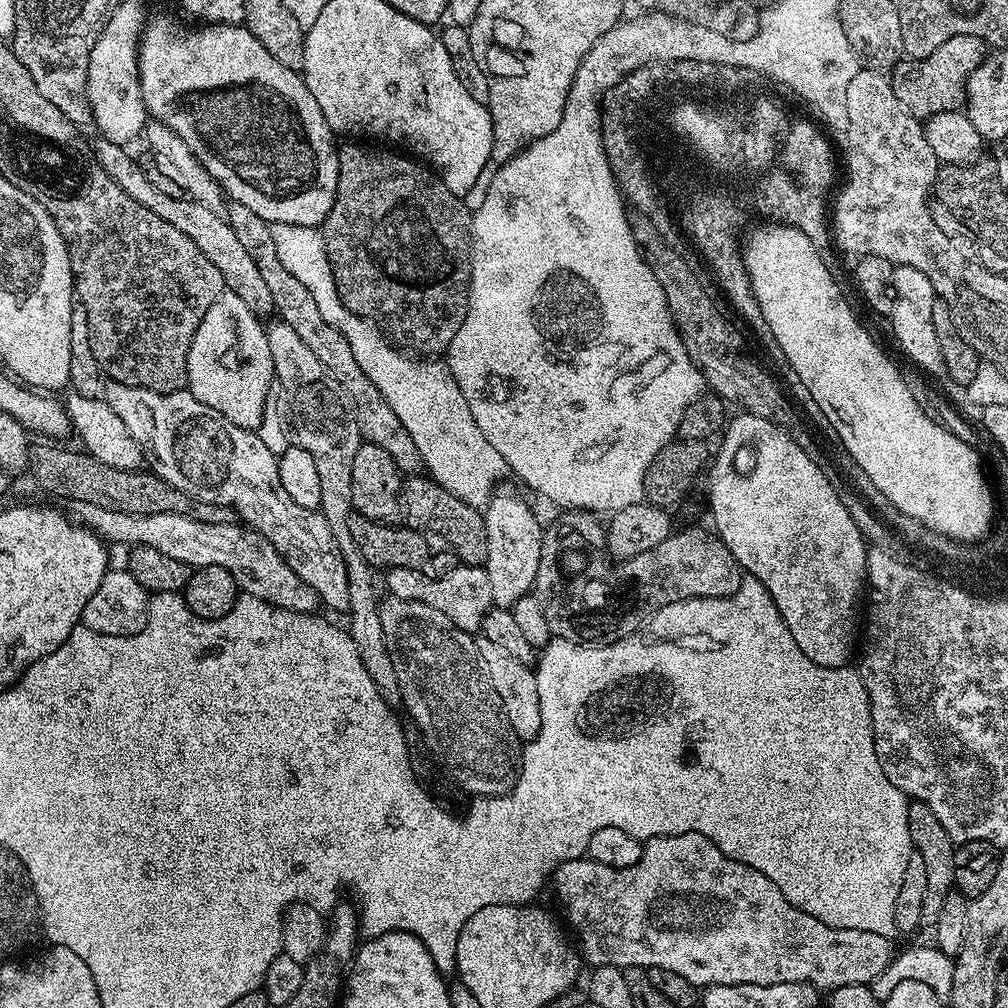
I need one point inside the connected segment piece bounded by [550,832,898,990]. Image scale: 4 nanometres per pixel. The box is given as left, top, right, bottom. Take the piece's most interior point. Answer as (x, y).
(685, 906)

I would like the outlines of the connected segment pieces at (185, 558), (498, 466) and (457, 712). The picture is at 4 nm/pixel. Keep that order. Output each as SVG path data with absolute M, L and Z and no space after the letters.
M67 501L66 512L81 528L96 533L101 540L114 544L129 546L150 546L150 550L158 550L170 558L178 558L178 562L193 569L206 566L222 566L236 579L237 585L247 595L265 600L275 608L285 608L291 612L305 614L315 613L321 607L319 596L278 554L265 536L247 527L235 524L219 524L218 522L198 522L195 515L182 514L122 514L114 510L106 510L102 506L90 506L90 502Z
M273 224L271 229L274 250L278 250L278 262L282 262L282 266L286 266L286 270L290 270L290 274L294 274L294 278L298 278L298 282L302 282L306 290L310 290L310 295L313 296L322 318L326 318L326 322L330 322L330 326L337 328L346 338L346 342L350 342L350 350L354 350L354 358L358 361L358 366L362 366L362 374L366 374L366 378L370 378L370 382L378 386L390 410L398 414L398 422L406 426L406 434L410 434L414 446L418 448L420 463L425 469L429 468L427 471L431 479L442 485L450 494L454 494L454 498L462 498L472 508L487 509L488 502L497 487L495 484L506 476L506 465L502 454L498 454L498 450L494 450L494 446L486 442L482 430L478 430L474 422L474 414L470 414L470 406L466 406L466 398L462 398L462 390L458 390L458 382L454 382L447 363L440 358L421 358L419 355L409 354L393 346L377 324L372 323L371 320L363 320L361 316L346 310L346 306L340 301L340 296L336 292L332 267L326 254L324 233L320 228Z
M400 594L390 597L388 601L383 601L380 604L380 622L382 624L382 634L386 638L386 650L390 650L390 662L394 662L394 674L398 674L398 686L400 687L403 711L408 711L409 717L407 719L416 724L418 730L421 731L429 750L438 761L439 767L447 775L454 778L459 789L464 790L465 788L466 791L473 792L471 794L473 797L504 796L516 785L522 744L521 741L517 740L516 735L512 733L512 728L504 717L504 710L500 707L500 700L494 694L494 690L482 670L480 655L476 649L477 641L474 639L473 633L463 632L460 628L456 628L454 622L450 622L450 618L446 618L446 614L442 614L425 604L420 604L414 598L405 598Z

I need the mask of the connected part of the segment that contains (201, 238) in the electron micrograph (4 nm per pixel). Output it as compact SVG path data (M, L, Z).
M96 138L96 141L93 139L90 147L92 155L102 166L102 170L106 170L106 174L110 174L110 178L114 178L114 182L118 182L118 186L122 186L122 190L126 190L126 194L134 198L134 202L146 206L146 210L170 222L174 230L182 230L182 234L186 234L186 238L190 238L190 242L194 242L194 246L198 246L198 250L202 250L202 254L206 254L206 258L210 258L210 262L218 266L218 274L222 274L227 291L238 294L238 298L242 298L242 302L246 302L246 306L250 306L250 310L261 318L267 317L267 312L273 311L270 290L262 274L258 274L258 266L254 266L254 258L246 254L246 246L238 242L238 234L234 234L234 230L223 215L208 210L196 200L184 196L170 198L170 194L162 194L162 190L158 190L158 186L154 186L146 178L141 161L132 160L127 147L103 138Z

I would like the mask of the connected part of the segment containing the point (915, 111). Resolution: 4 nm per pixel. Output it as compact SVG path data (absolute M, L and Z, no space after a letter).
M951 36L949 40L942 42L942 46L933 47L929 51L929 56L924 56L921 60L901 59L890 72L892 89L898 102L902 102L905 110L921 122L931 120L934 114L957 111L965 103L965 81L979 69L981 64L985 63L984 51L986 51L986 45L977 36Z

